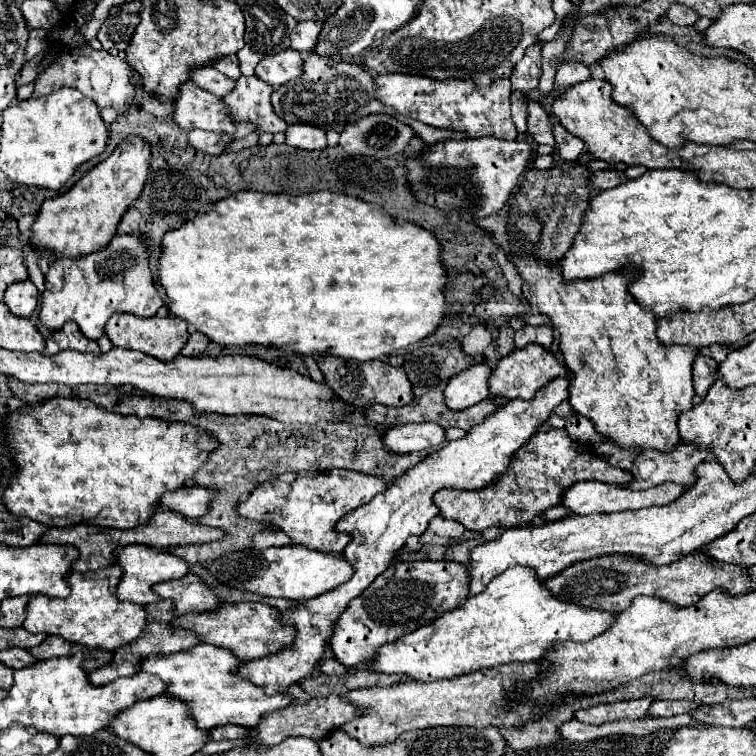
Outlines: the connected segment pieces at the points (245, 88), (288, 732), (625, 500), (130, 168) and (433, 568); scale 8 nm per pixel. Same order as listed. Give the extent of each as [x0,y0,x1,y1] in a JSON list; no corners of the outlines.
[[221,76,287,134],[255,696,363,746],[563,480,687,514],[31,138,149,258],[331,560,469,668]]

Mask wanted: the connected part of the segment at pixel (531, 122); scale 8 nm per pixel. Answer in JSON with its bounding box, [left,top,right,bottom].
[527,100,555,146]

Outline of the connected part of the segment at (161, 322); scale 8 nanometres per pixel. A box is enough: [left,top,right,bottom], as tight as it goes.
[105,312,189,362]

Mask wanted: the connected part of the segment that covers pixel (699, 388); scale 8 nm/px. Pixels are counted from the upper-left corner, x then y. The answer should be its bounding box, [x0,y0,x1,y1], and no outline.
[693,356,719,396]

